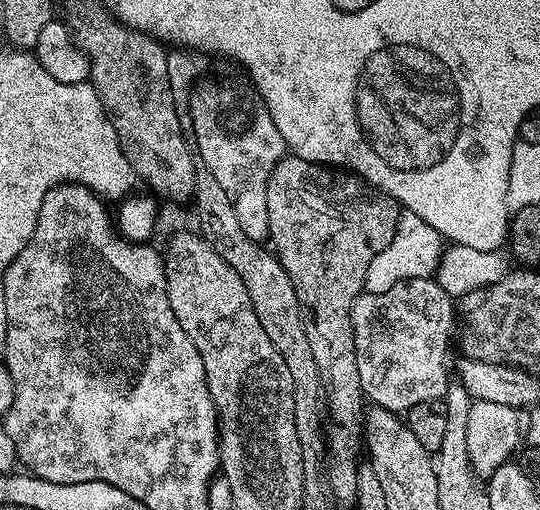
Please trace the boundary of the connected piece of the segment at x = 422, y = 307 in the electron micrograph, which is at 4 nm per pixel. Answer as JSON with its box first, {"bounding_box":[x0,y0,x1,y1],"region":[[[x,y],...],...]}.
{"bounding_box":[351,277,455,413],"region":[[[433,277],[407,280],[405,283],[395,285],[385,293],[365,291],[359,296],[351,309],[351,325],[355,333],[355,357],[359,365],[359,381],[361,382],[361,388],[365,391],[366,400],[368,400],[370,404],[394,413],[408,413],[415,405],[419,405],[419,401],[444,400],[445,391],[449,388],[451,382],[451,367],[449,371],[449,367],[445,362],[449,359],[449,334],[453,331],[453,315],[455,319],[454,296],[448,295],[448,293],[439,286],[436,278]]]}

